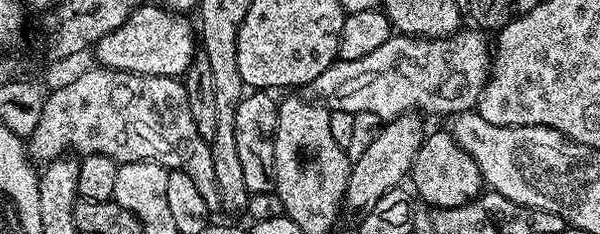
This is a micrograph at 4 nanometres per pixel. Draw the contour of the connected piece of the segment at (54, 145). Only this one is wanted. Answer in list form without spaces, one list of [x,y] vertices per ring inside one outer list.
[[[92,68],[46,96],[39,127],[27,138],[30,158],[37,163],[48,163],[72,151],[77,155],[102,153],[118,163],[154,161],[164,169],[191,175],[209,210],[220,210],[219,183],[215,183],[210,142],[195,131],[184,84],[175,77]]]

